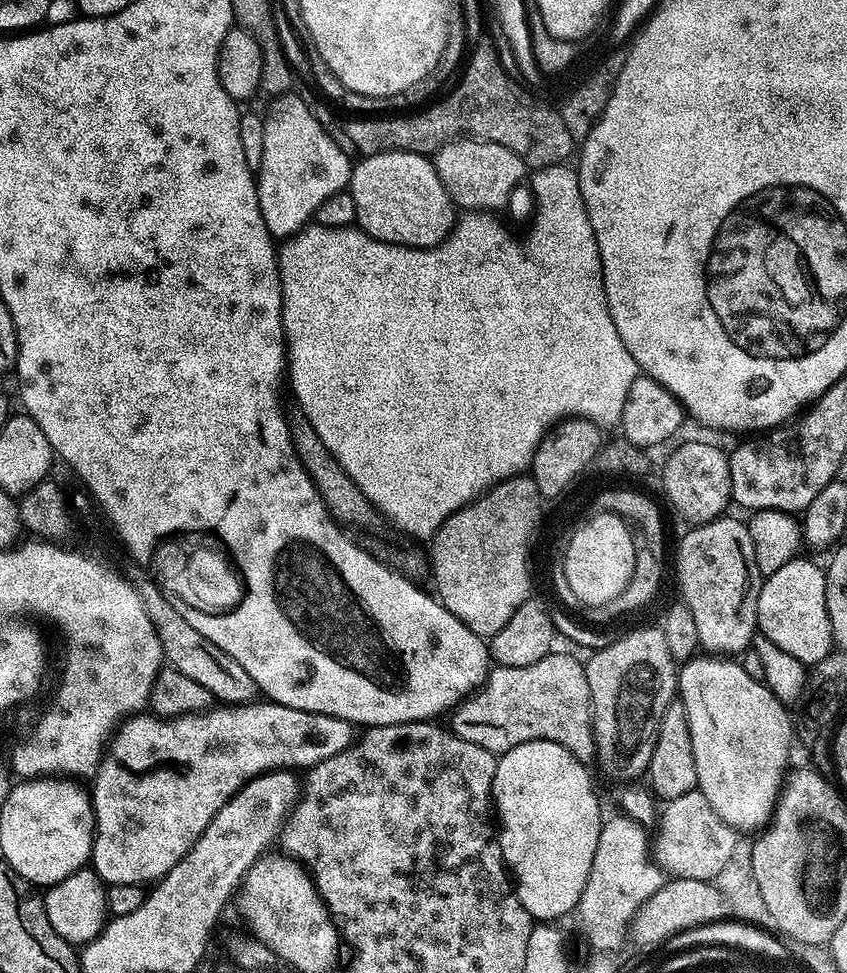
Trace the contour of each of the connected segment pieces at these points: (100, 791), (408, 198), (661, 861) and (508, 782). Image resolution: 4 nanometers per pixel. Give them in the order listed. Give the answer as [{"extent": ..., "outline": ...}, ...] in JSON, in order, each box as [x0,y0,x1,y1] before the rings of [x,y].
[{"extent":[90,702,354,885],"outline":[[[249,702],[247,704],[233,704],[231,706],[212,706],[207,710],[198,712],[187,712],[182,716],[170,716],[161,718],[155,714],[132,714],[127,717],[115,729],[110,743],[106,748],[106,758],[101,759],[99,768],[96,769],[96,775],[91,781],[90,795],[92,798],[92,814],[96,817],[96,826],[92,837],[92,855],[90,857],[90,867],[92,871],[97,872],[105,885],[112,884],[148,884],[160,879],[166,875],[174,865],[179,862],[187,852],[192,849],[194,842],[210,826],[214,814],[226,806],[228,799],[236,793],[244,784],[249,784],[255,776],[260,776],[264,772],[275,772],[277,770],[307,770],[314,767],[318,762],[338,754],[350,746],[354,739],[353,725],[346,720],[339,720],[336,716],[327,716],[321,712],[303,712],[294,710],[290,706],[282,706],[271,702],[256,704]]]},{"extent":[350,152,458,248],"outline":[[[383,152],[377,156],[365,156],[359,162],[361,164],[353,167],[350,181],[359,228],[375,240],[401,244],[407,248],[433,248],[447,238],[458,219],[458,212],[428,156],[419,156],[417,152]]]},{"extent":[654,790,737,881],"outline":[[[698,790],[669,800],[663,807],[658,816],[660,829],[656,836],[654,832],[655,863],[672,878],[715,881],[733,853],[737,833],[714,814],[710,802]]]},{"extent":[492,740,602,922],"outline":[[[535,740],[522,746],[514,746],[497,759],[492,783],[494,812],[504,823],[498,839],[504,855],[504,863],[514,881],[514,891],[522,906],[536,922],[556,922],[559,916],[575,909],[582,898],[590,866],[594,862],[594,850],[598,850],[598,834],[602,823],[600,800],[587,772],[585,761],[574,758],[570,750],[554,742]]]}]

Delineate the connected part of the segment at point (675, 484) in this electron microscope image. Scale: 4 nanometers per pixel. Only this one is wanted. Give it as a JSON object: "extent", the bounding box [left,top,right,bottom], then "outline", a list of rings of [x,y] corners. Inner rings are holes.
{"extent":[664,440,732,526],"outline":[[[692,440],[689,444],[680,444],[668,456],[664,464],[664,492],[672,503],[672,508],[688,524],[695,526],[709,523],[725,515],[724,507],[732,500],[732,487],[730,486],[730,466],[728,456],[720,448],[712,444],[703,444],[700,440]]]}

